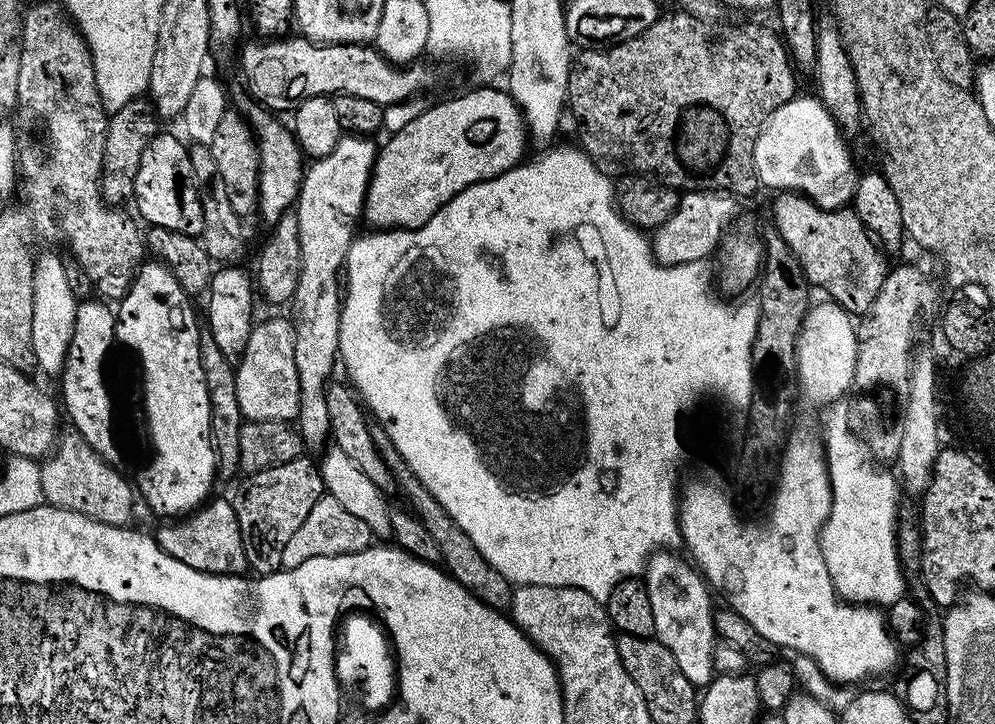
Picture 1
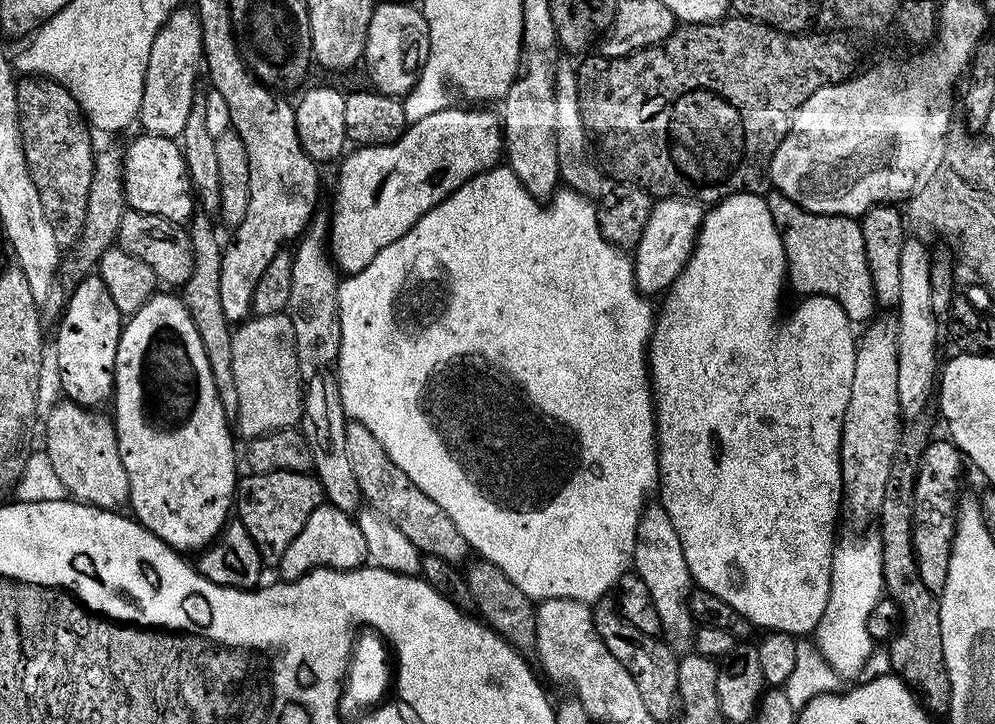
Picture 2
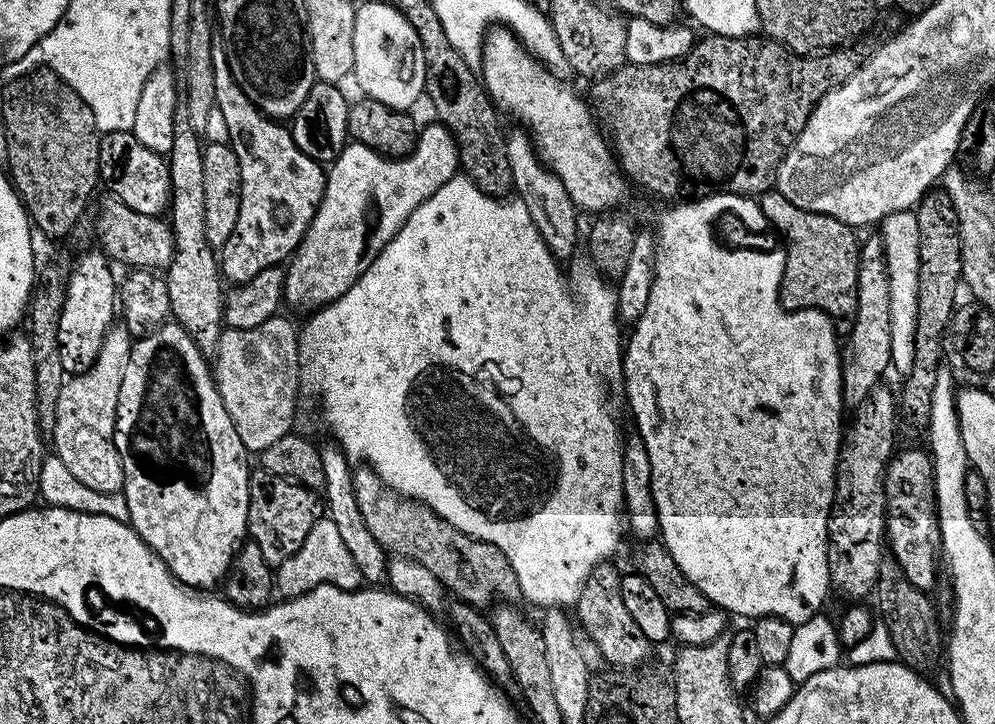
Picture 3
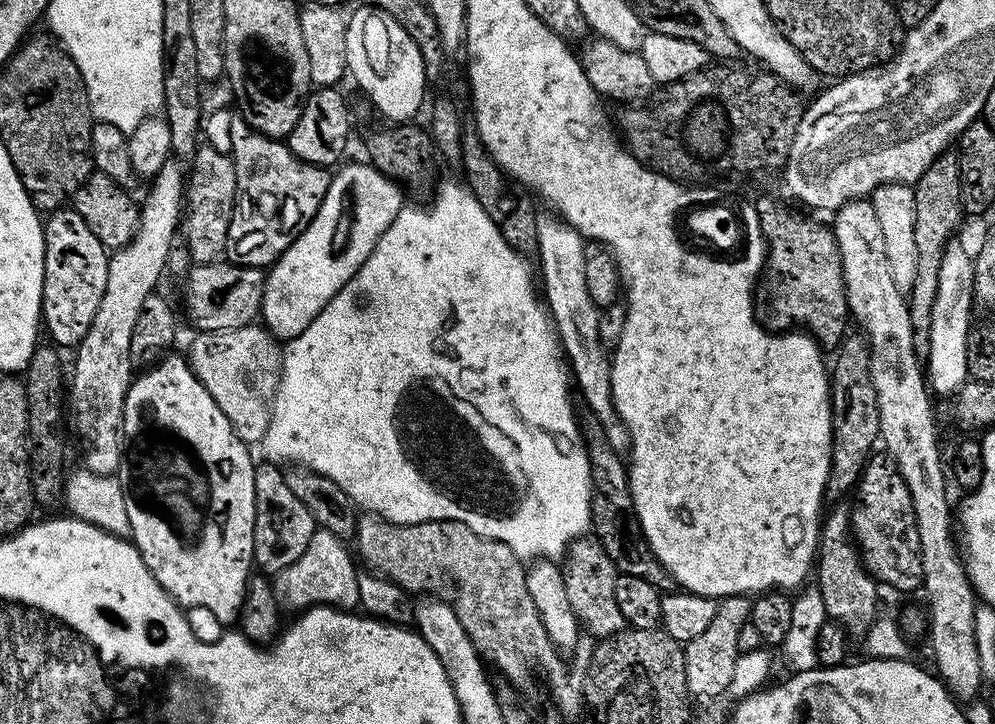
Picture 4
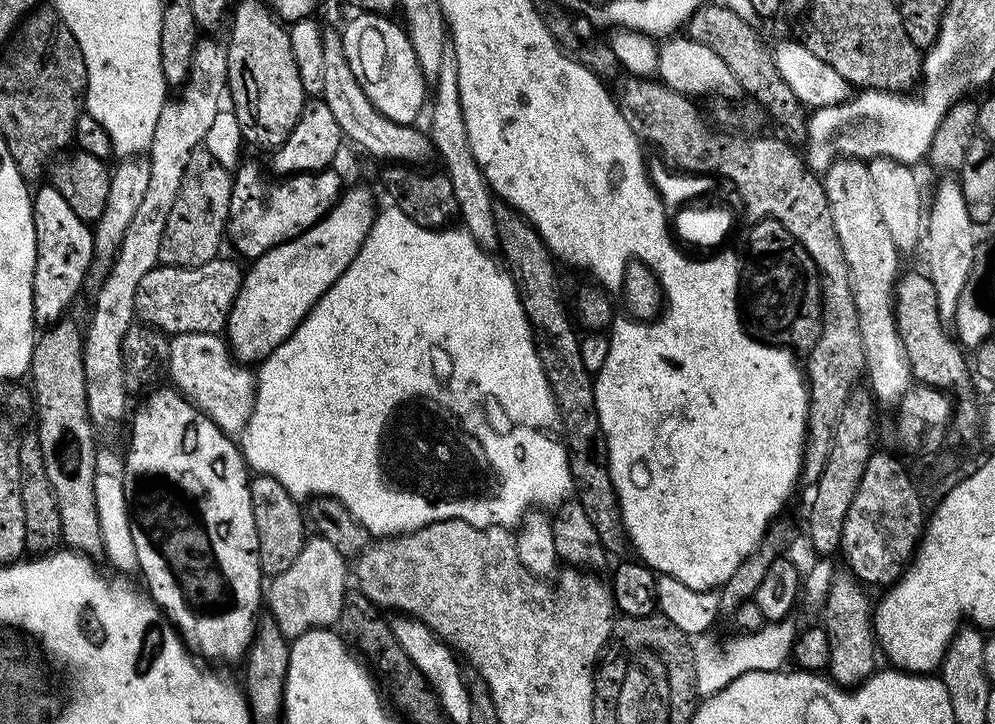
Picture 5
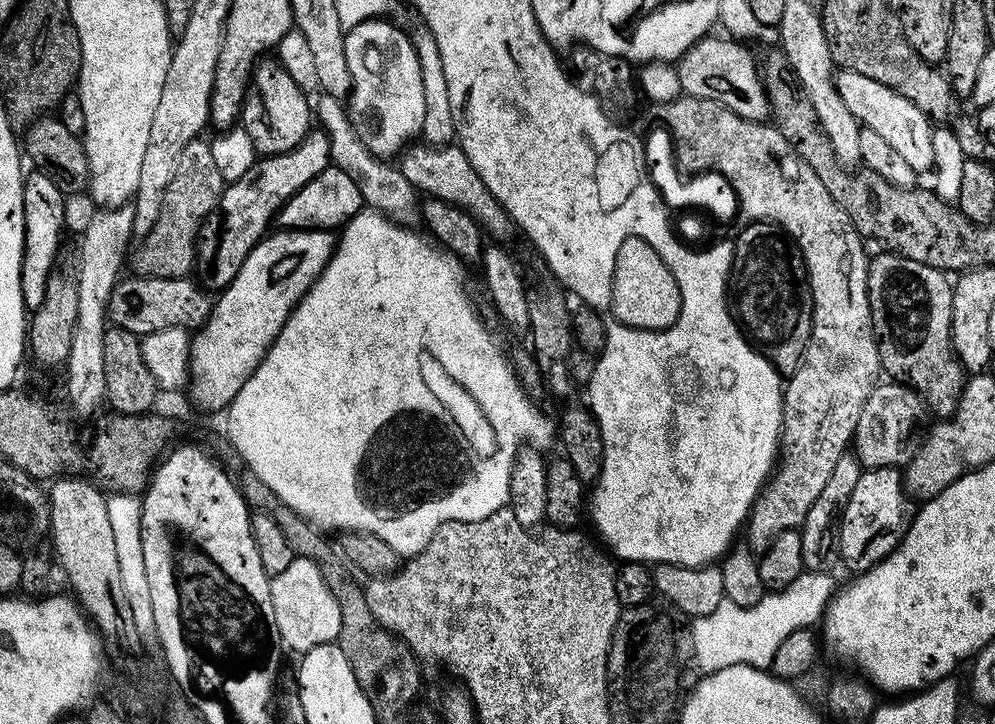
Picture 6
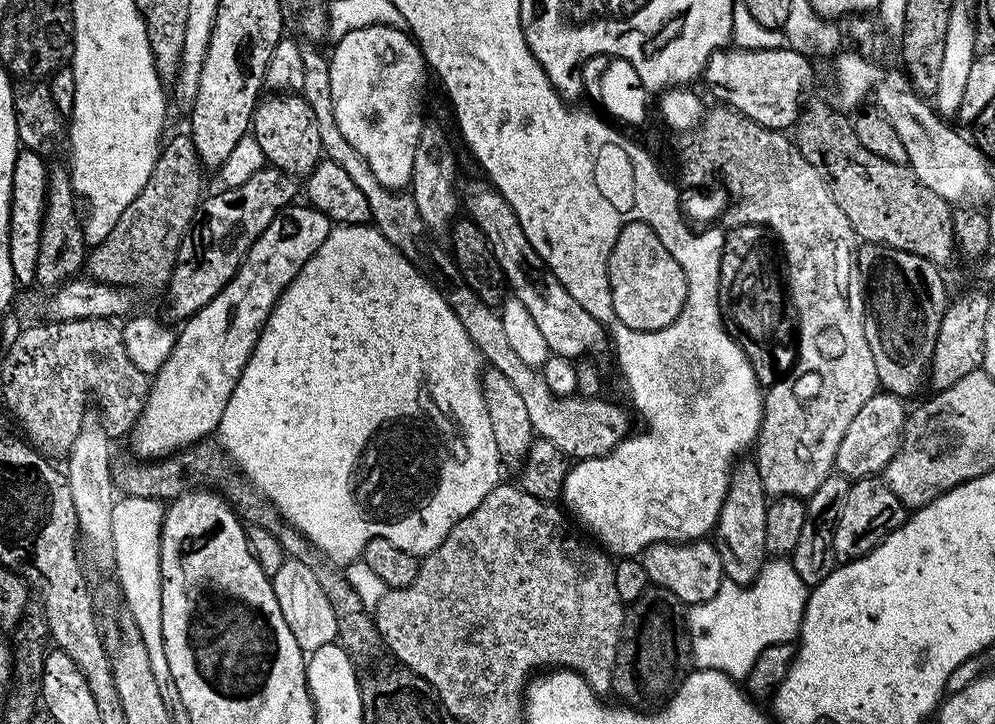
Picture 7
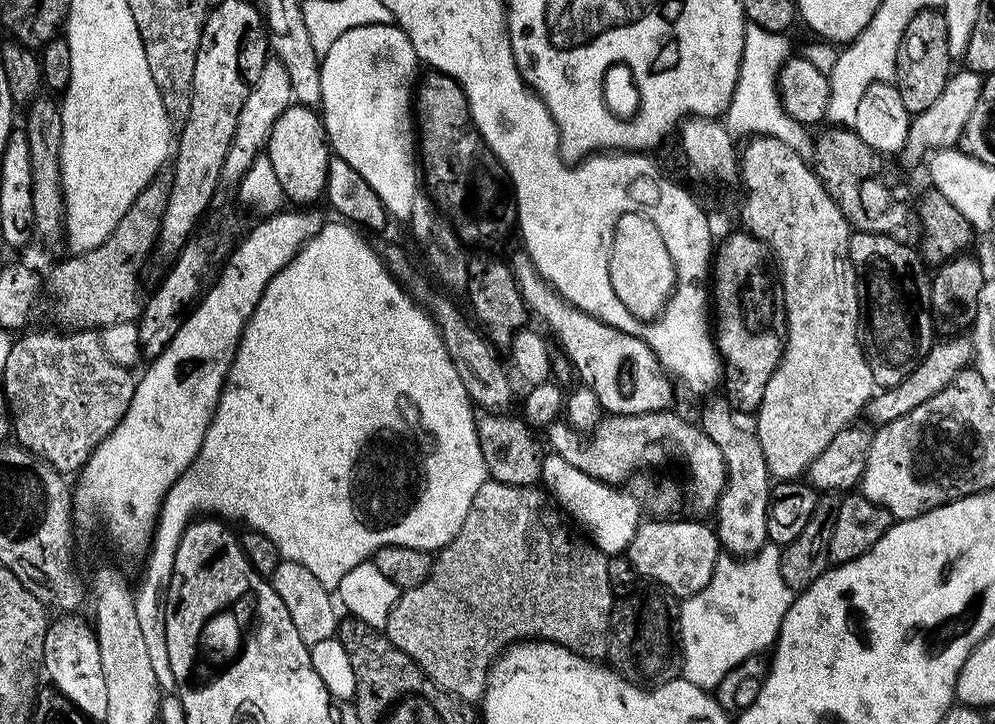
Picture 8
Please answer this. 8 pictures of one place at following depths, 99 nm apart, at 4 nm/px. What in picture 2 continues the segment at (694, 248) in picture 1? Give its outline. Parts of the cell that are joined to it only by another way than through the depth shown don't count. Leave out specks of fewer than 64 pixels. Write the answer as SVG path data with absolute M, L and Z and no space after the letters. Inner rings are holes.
M665 196L653 203L650 222L646 222L646 230L642 230L642 238L636 243L632 260L636 286L645 296L652 298L655 292L667 293L672 283L679 278L696 245L696 235L700 232L705 211L705 205L700 201L687 200L681 196Z

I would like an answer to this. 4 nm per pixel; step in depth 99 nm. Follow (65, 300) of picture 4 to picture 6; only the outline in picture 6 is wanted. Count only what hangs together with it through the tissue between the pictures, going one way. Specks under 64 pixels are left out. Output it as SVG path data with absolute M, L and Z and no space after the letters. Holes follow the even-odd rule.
M29 171L24 177L22 210L24 211L24 253L22 254L22 298L24 307L35 310L46 298L46 282L61 255L60 239L64 236L64 200L66 194L50 182L45 172Z

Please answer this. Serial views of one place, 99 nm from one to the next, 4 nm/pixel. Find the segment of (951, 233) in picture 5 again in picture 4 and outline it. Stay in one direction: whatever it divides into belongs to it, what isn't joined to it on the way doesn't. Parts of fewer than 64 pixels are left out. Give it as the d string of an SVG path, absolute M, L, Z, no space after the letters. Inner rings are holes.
M954 238L943 252L941 269L938 270L937 297L934 298L926 357L926 380L937 397L951 397L959 392L961 386L969 379L966 342L974 324L973 259L973 255L966 252L959 239Z

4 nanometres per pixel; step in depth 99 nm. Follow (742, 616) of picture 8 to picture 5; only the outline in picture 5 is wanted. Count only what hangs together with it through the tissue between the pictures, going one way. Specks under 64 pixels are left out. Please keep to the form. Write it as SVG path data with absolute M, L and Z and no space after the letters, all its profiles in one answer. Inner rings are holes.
M791 619L765 623L764 628L754 633L740 632L732 636L719 648L712 638L704 638L695 645L696 653L696 690L701 697L713 696L720 692L734 678L751 672L778 672L789 663L792 645L796 643L798 628Z

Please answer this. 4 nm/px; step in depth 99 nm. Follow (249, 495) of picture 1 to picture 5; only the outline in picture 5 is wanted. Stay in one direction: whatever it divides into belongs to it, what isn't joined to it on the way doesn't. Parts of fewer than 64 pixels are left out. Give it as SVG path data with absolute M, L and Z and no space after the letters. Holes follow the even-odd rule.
M259 474L253 475L248 482L250 506L254 510L254 526L258 530L258 550L260 551L260 570L265 577L271 578L290 570L294 558L302 554L306 539L306 516L300 513L297 497L290 495L286 486L278 478Z

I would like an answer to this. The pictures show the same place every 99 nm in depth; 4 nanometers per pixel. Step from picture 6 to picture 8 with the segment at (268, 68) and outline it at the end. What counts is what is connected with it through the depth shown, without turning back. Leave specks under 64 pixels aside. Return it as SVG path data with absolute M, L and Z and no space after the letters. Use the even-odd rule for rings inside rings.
M293 102L282 114L268 135L266 155L274 165L274 175L284 191L285 201L296 206L312 206L325 195L326 170L330 145L321 113L315 107Z

